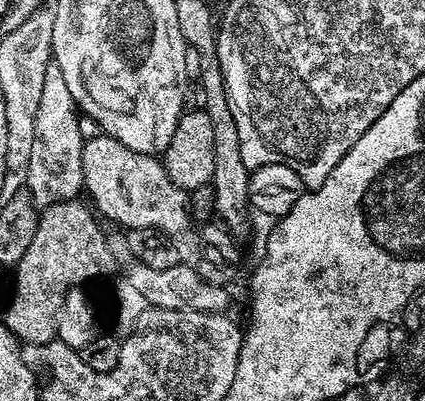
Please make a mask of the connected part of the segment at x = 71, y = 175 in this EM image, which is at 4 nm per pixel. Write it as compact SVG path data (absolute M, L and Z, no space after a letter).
M50 63L45 72L43 93L35 118L35 137L26 185L35 206L41 210L68 199L76 199L84 187L82 152L85 134L81 132L77 114L79 115L79 108L69 92L65 76L55 63Z

